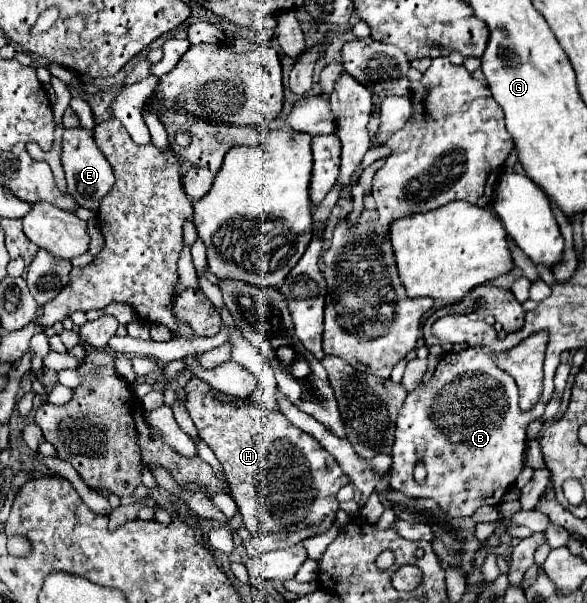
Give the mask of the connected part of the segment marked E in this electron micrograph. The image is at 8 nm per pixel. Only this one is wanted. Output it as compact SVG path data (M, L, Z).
M83 127L65 129L61 139L61 163L63 163L63 171L67 179L67 189L75 197L79 207L97 211L101 199L111 191L115 177L105 155L99 151L99 147L93 141L93 131Z

